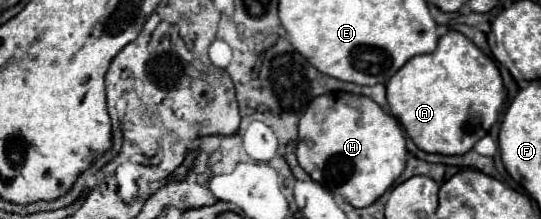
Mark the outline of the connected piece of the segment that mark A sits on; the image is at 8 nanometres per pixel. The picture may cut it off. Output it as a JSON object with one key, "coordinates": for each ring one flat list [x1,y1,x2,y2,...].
{"coordinates":[[450,30,430,54,410,58,386,84,386,98,412,142,430,154,466,154,488,134,504,104,498,66,472,40]]}

